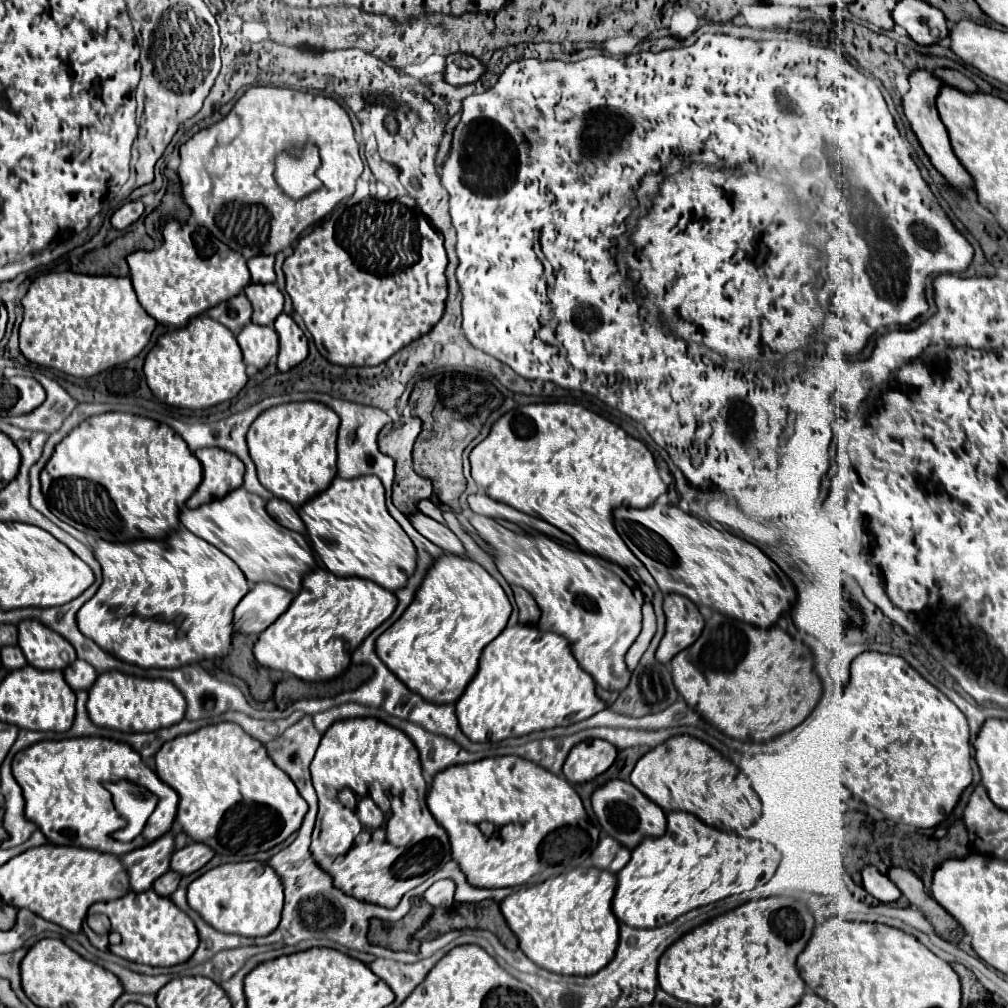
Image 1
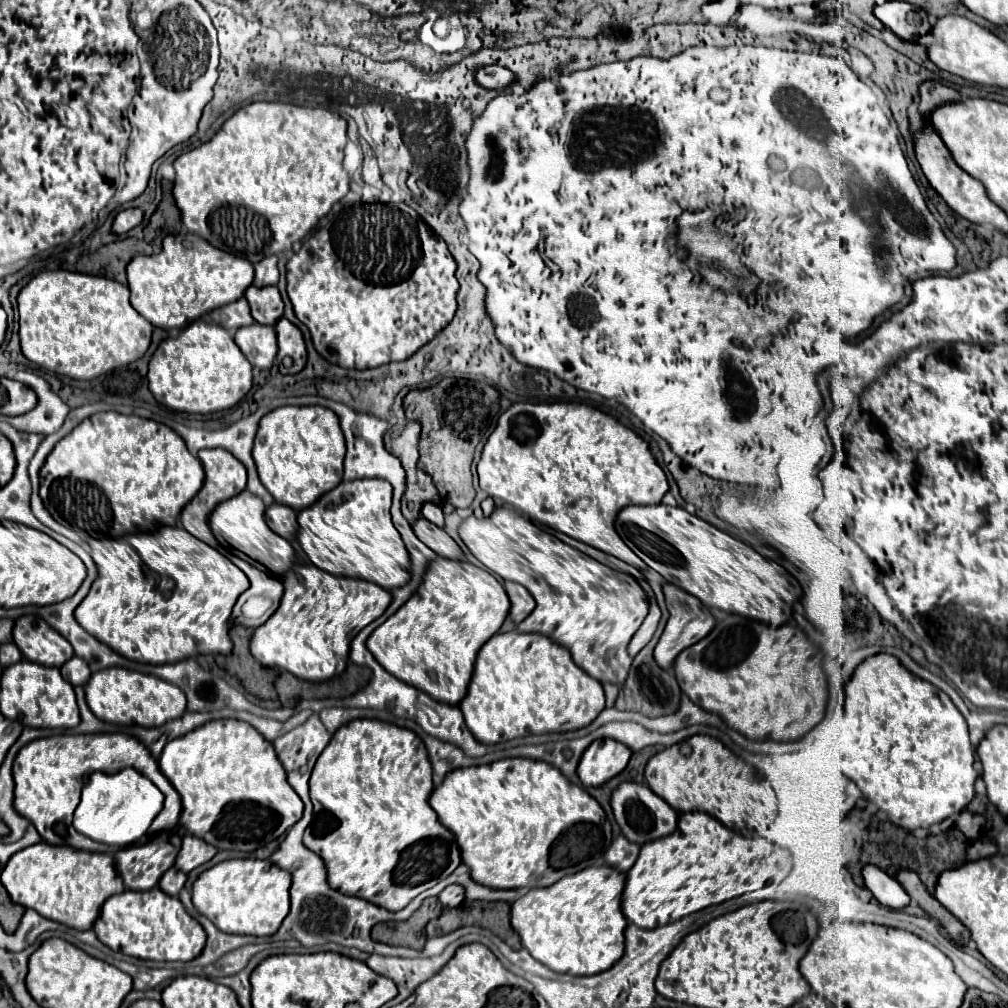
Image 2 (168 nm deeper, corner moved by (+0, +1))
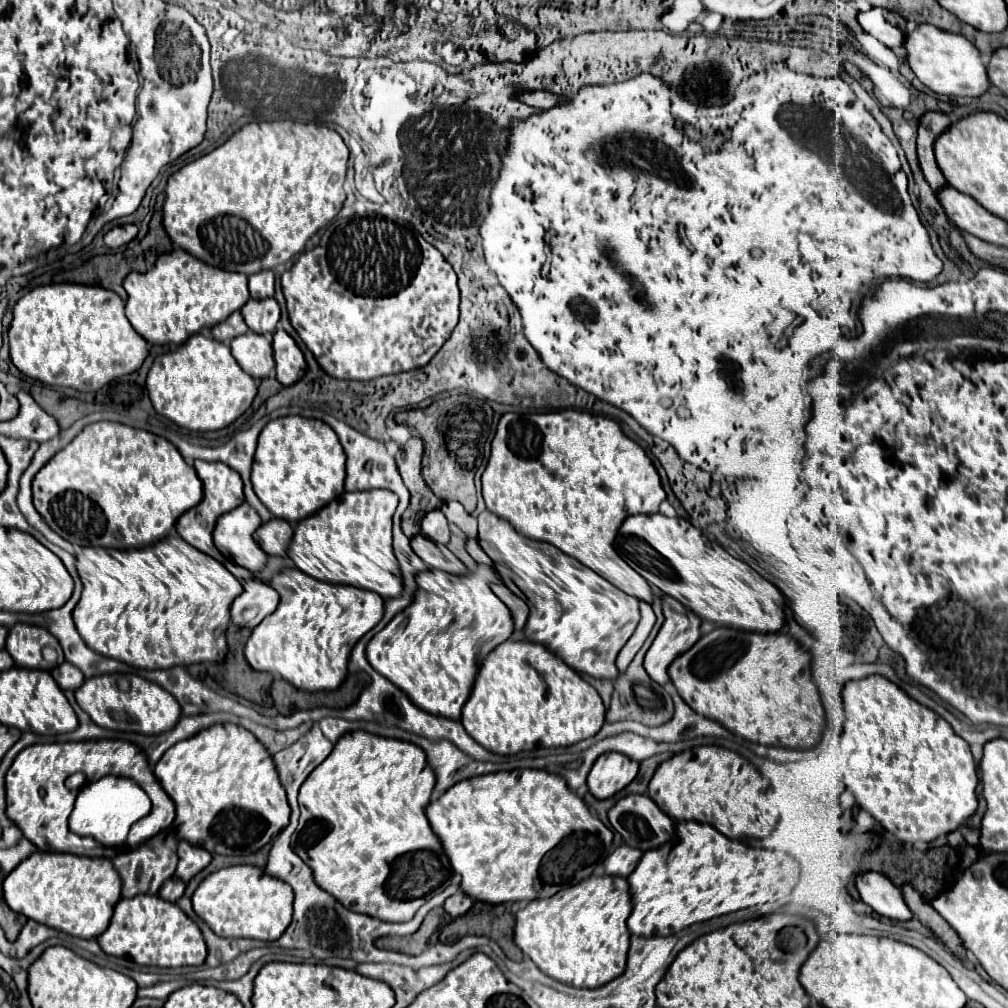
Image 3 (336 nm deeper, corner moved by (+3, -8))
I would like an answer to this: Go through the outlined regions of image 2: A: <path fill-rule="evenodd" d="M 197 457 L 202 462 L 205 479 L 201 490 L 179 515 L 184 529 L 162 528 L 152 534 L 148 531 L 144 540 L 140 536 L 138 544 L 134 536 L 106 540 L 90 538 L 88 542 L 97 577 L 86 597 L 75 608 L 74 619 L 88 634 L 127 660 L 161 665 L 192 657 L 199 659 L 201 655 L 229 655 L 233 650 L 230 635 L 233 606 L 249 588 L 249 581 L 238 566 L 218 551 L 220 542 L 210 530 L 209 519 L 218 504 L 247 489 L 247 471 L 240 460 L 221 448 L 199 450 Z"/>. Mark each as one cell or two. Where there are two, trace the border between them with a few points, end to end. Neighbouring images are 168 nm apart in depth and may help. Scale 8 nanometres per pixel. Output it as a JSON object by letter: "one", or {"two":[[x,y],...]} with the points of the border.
{"A":{"two":[[184,529],[201,540],[217,551]]}}

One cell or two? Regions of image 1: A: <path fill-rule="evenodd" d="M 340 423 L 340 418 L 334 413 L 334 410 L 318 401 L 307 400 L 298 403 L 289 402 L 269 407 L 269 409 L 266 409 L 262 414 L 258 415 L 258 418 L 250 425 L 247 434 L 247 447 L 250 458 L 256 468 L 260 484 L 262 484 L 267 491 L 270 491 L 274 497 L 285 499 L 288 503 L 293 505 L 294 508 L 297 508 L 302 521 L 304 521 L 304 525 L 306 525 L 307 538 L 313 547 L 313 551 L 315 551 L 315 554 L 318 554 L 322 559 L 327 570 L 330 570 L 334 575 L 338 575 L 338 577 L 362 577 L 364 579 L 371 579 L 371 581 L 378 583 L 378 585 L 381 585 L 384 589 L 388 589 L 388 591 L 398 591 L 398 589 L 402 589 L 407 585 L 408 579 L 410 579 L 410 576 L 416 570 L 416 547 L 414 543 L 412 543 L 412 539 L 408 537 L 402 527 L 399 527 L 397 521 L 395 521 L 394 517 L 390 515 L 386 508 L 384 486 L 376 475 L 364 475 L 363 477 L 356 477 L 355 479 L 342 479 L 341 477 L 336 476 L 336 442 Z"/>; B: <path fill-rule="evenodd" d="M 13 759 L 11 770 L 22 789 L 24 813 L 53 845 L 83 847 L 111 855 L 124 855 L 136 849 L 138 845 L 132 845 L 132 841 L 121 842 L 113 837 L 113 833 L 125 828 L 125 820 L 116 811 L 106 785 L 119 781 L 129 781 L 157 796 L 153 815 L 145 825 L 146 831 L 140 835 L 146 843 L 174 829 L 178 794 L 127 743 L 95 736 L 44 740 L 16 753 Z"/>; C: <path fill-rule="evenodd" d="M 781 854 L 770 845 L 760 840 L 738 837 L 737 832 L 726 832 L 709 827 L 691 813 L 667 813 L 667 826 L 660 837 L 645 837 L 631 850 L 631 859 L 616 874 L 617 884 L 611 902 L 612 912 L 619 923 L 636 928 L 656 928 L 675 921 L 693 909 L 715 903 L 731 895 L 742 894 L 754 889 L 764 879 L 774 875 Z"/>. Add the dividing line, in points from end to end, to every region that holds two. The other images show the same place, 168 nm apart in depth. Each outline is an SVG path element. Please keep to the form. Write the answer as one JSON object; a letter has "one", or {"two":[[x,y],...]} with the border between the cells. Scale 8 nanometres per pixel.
{"A":{"two":[[337,476],[326,488],[319,491],[297,508]]},"B":"one","C":"one"}

